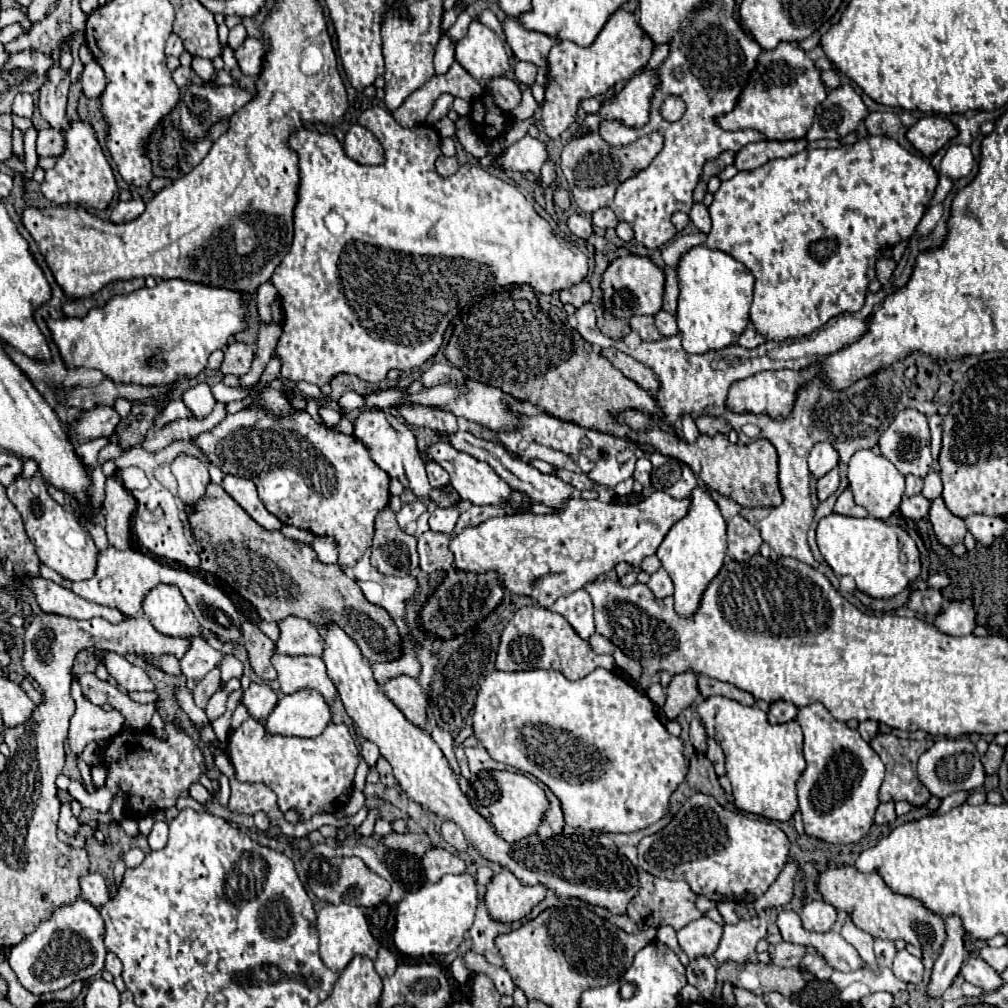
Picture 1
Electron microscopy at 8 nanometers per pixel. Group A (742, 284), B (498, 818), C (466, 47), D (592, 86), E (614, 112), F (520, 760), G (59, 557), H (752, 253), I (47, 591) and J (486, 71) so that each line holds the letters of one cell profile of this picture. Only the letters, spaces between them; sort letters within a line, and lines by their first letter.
A
B
C J
D
E
F
G
H
I

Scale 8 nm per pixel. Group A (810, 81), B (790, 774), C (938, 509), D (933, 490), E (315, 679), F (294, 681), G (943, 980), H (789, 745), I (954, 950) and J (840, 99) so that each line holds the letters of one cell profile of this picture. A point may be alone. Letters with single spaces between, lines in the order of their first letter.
A
B H
C
D
E F
G I
J

